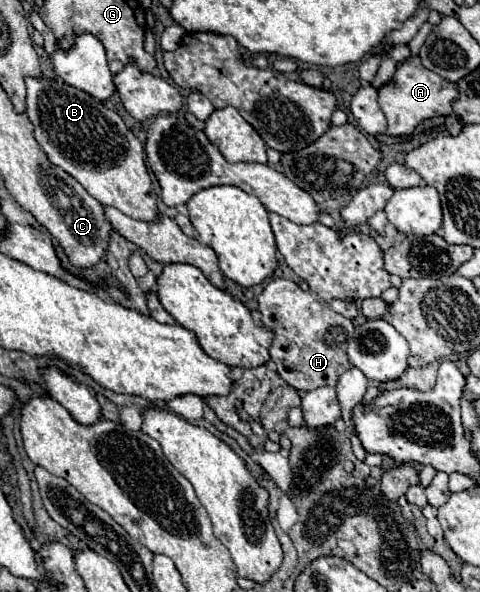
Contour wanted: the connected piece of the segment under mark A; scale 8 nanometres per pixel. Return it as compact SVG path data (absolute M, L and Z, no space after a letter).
M419 57L403 63L393 79L379 89L379 105L387 117L387 135L409 135L423 121L437 115L449 115L451 103L457 99L457 85L443 79L441 75L425 69Z

